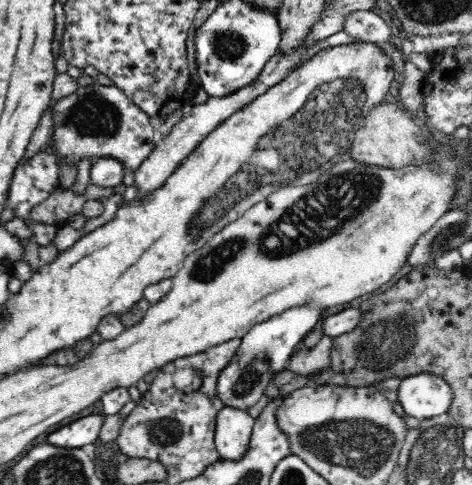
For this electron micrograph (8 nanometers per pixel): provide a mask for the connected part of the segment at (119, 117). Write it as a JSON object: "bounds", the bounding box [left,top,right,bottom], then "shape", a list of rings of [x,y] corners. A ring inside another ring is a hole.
{"bounds":[40,82,156,172],"shape":[[[96,82],[78,86],[73,93],[54,100],[54,104],[50,106],[50,112],[52,112],[52,133],[46,146],[40,152],[53,150],[57,157],[58,168],[70,164],[77,168],[82,160],[110,158],[122,163],[124,172],[135,171],[155,148],[153,136],[156,129],[150,125],[150,118],[116,85],[102,85]]]}

